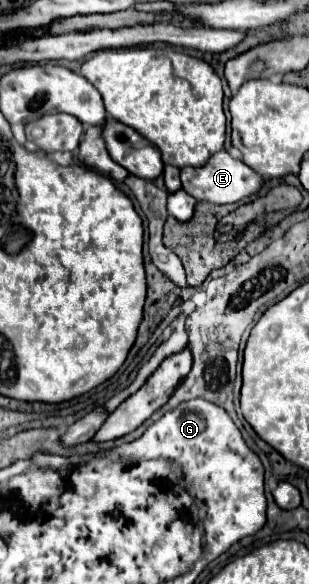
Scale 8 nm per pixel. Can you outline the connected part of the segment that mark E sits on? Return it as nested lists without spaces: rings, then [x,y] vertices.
[[[220,150],[214,156],[210,156],[210,160],[200,168],[182,170],[182,188],[196,200],[208,200],[214,204],[238,202],[242,198],[256,194],[260,186],[262,186],[262,178],[252,168],[248,168],[242,160],[234,160],[226,150]]]

